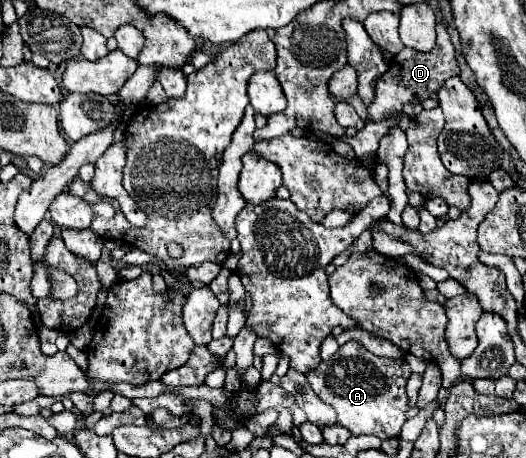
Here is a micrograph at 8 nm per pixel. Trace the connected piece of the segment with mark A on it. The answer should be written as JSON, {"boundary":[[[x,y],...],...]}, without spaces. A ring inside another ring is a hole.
{"boundary":[[[349,341],[333,359],[307,371],[307,381],[313,391],[337,411],[337,423],[353,435],[375,435],[379,439],[389,439],[399,437],[401,427],[407,421],[409,397],[405,393],[405,381],[409,375],[411,367],[405,359],[377,357],[359,341]]]}

